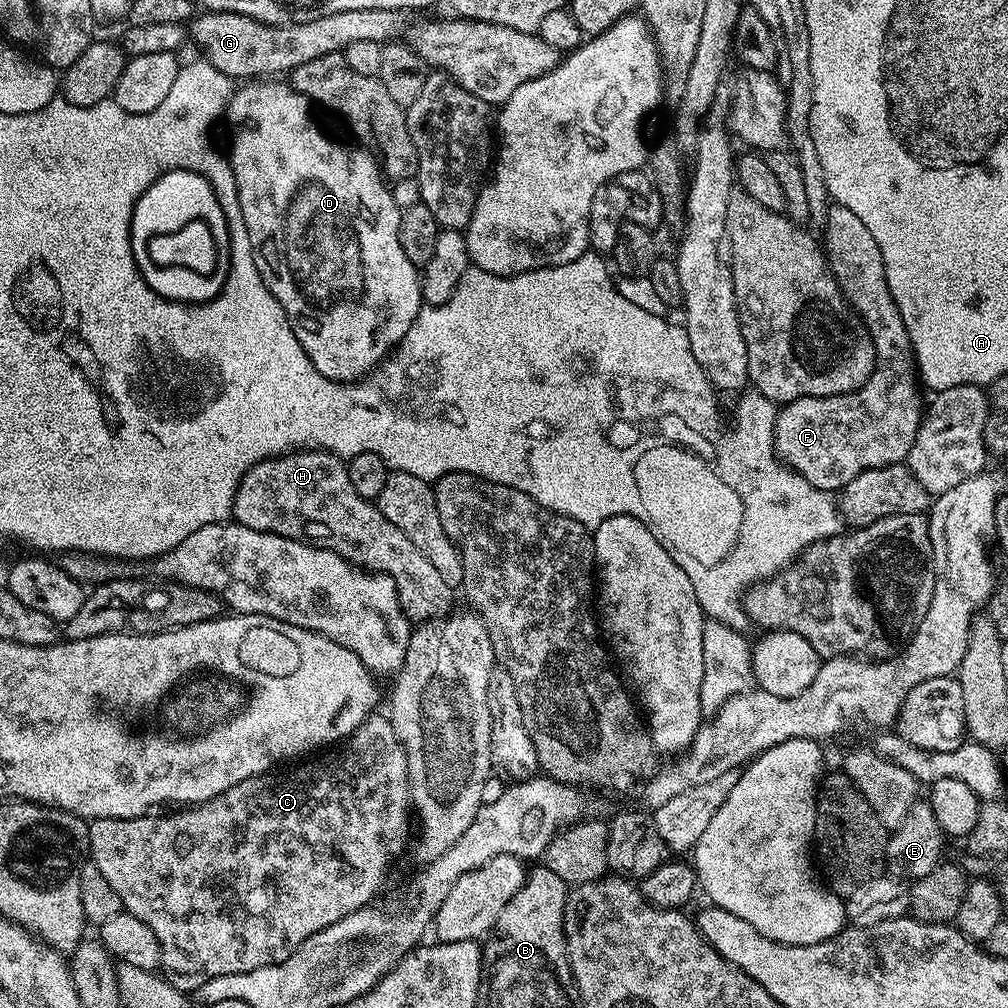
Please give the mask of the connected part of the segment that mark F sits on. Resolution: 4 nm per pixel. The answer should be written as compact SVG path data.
M837 203L831 205L824 233L826 233L826 238L824 237L826 255L830 261L832 274L839 282L840 289L849 304L859 312L861 320L872 335L872 341L876 347L876 371L878 372L876 380L880 380L880 384L884 384L884 380L888 380L888 384L894 382L896 392L900 392L900 396L896 396L896 404L900 404L900 420L896 420L896 440L868 440L868 436L864 436L864 428L860 428L860 424L852 420L852 404L844 404L844 400L827 400L825 396L799 396L797 400L783 405L777 411L776 454L780 458L780 463L797 472L802 478L806 478L806 482L810 482L815 488L821 488L823 492L835 493L866 470L907 461L910 446L920 429L922 402L920 406L921 389L918 387L918 372L914 367L912 342L908 337L902 314L896 305L896 299L892 297L892 291L886 282L882 250L878 250L878 242L874 242L874 234L866 230L858 214L846 210L846 206Z

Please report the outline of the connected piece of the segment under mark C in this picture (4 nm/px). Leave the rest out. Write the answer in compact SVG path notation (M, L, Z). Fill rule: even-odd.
M373 714L367 716L362 723L354 729L347 738L344 748L341 752L336 752L333 756L328 756L325 760L316 760L313 764L304 764L308 762L300 762L289 772L280 772L281 770L273 770L264 772L260 776L251 776L242 782L238 782L238 786L230 786L230 790L226 790L222 794L218 794L214 798L210 798L201 804L193 804L191 806L181 807L179 810L172 810L169 816L152 816L156 814L145 814L135 816L129 820L115 820L114 818L102 818L101 820L93 820L88 825L88 850L90 853L91 863L98 866L98 870L102 870L102 874L106 877L106 882L110 882L110 886L114 886L114 891L118 894L123 911L134 914L134 918L142 918L142 922L146 922L146 926L150 926L150 930L154 930L154 938L158 938L158 946L160 947L160 968L166 977L167 983L173 988L177 988L185 994L195 993L196 989L201 988L206 982L210 982L210 978L218 978L222 974L242 974L250 970L258 970L267 964L277 964L286 958L290 958L290 954L302 942L306 942L308 936L312 936L316 932L326 930L326 926L330 926L334 922L338 922L343 916L349 916L351 912L357 912L360 908L369 907L373 903L372 900L376 896L376 891L380 888L380 883L384 880L384 875L388 872L388 867L392 864L392 856L396 856L404 848L404 839L408 836L408 815L411 817L414 812L412 802L412 792L408 789L408 767L406 766L406 754L404 753L404 745L401 744L398 734L394 734L394 726L391 719L387 715Z

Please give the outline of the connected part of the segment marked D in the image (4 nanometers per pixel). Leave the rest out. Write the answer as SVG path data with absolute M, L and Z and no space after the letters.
M244 82L233 91L228 101L226 116L228 128L232 131L232 149L226 156L232 163L234 182L238 182L238 202L242 206L242 218L246 218L246 230L250 234L250 246L254 254L254 262L258 266L258 274L262 274L262 282L278 298L282 310L286 310L286 318L298 338L298 342L306 350L310 362L326 378L341 382L355 382L364 379L380 361L399 344L400 339L410 330L414 318L422 307L421 273L417 265L402 254L402 242L398 242L401 209L395 204L392 189L382 175L380 165L375 156L363 147L351 148L348 144L339 144L331 140L318 125L312 121L308 113L310 101L303 92L297 92L291 83L280 82Z

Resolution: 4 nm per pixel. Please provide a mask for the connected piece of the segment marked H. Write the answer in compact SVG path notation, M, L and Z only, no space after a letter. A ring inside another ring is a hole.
M293 450L258 462L238 486L232 503L232 516L235 523L250 526L250 530L289 536L292 540L301 540L316 548L329 548L365 572L378 572L390 577L398 590L402 610L413 622L443 617L453 607L453 589L448 588L446 582L442 582L442 574L430 566L430 558L426 558L426 554L422 554L418 546L414 546L414 542L410 542L410 538L394 526L394 522L387 520L373 501L362 498L358 490L354 490L347 463L332 452Z

